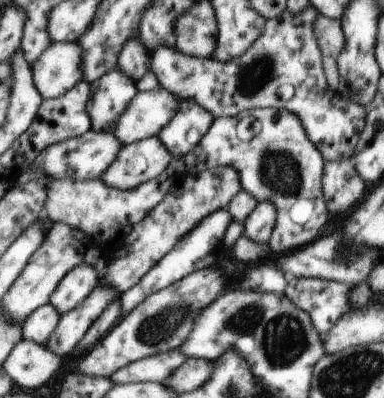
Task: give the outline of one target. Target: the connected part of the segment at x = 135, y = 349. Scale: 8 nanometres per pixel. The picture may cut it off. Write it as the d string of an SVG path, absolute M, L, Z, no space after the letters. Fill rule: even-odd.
M216 267L204 268L202 271L192 272L184 279L149 295L144 301L140 302L140 305L137 305L128 315L124 316L120 323L113 327L86 355L82 355L78 359L78 371L84 375L110 378L118 370L122 370L131 363L140 361L142 358L148 358L160 352L176 350L182 347L189 339L195 322L203 312L203 309L206 309L224 291L226 285L232 283L230 279L226 283L226 279L228 277L222 275L222 272Z

